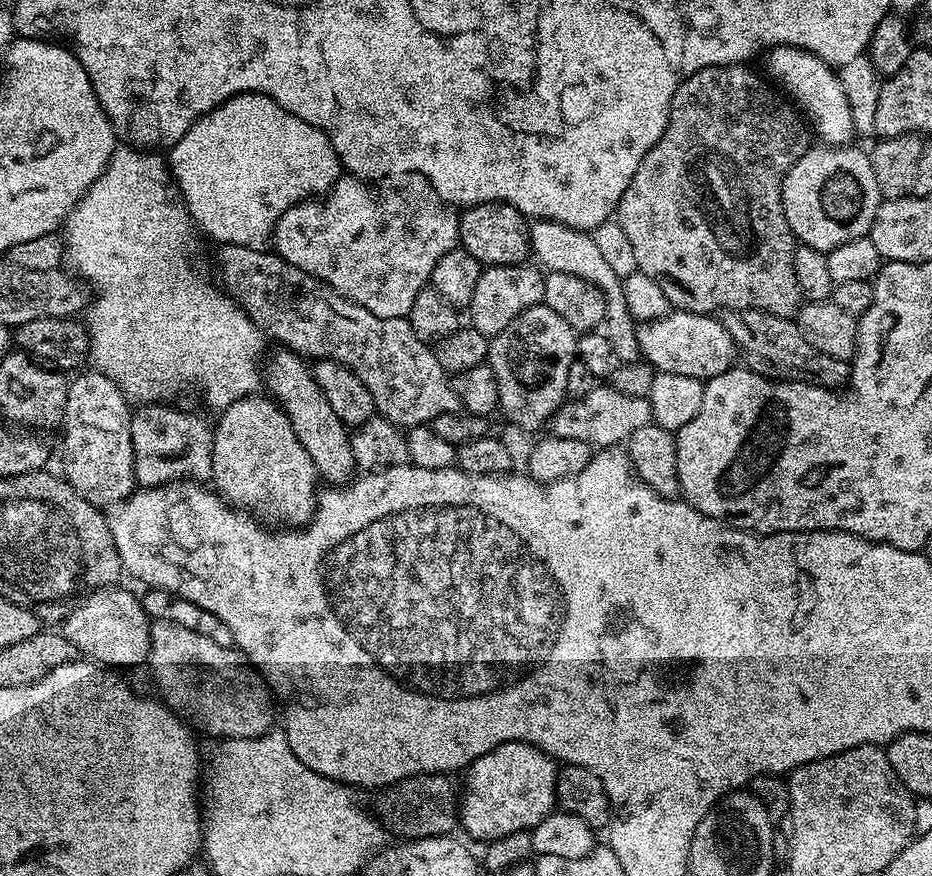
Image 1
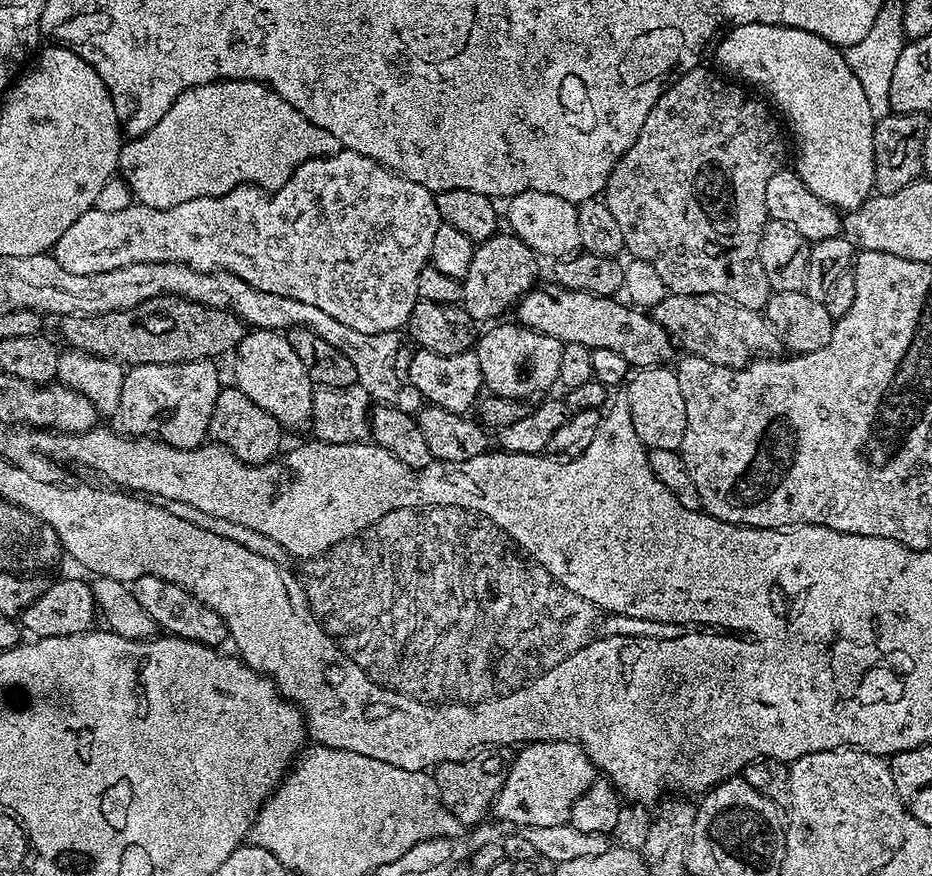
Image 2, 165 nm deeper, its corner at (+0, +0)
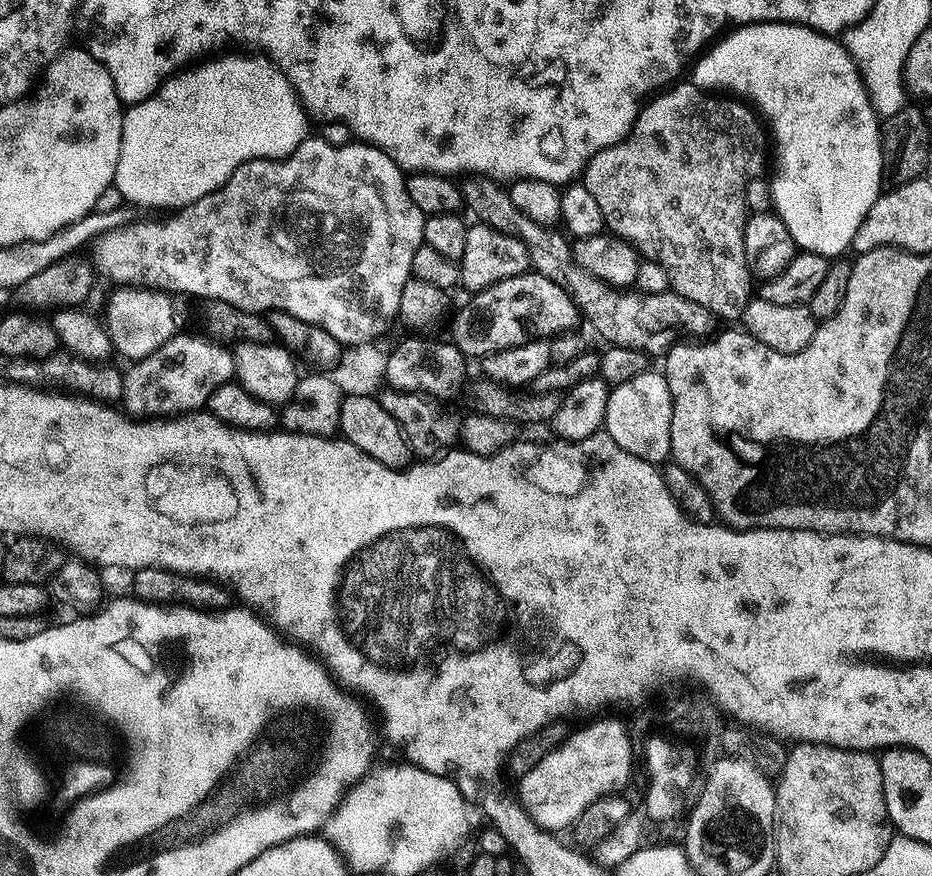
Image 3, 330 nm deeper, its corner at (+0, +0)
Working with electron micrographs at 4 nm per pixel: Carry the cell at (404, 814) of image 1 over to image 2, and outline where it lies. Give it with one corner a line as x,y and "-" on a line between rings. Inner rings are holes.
489,746
479,749
467,760
447,760
436,765
434,779
436,791
445,808
458,818
462,826
477,826
485,823
493,811
498,794
506,782
506,774
514,752
508,746

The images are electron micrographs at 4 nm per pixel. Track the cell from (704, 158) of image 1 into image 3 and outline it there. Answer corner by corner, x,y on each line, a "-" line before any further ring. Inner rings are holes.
691,82
679,84
677,83
675,86
653,95
641,107
640,113
637,114
636,120
632,123
632,129
628,131
627,136
623,140
619,140
614,146
602,150
590,158
590,162
584,167
582,173
582,183
586,186
586,190
590,190
594,202
598,202
598,210
602,210
605,229
611,235
620,236
623,240
631,242
644,260
653,260
661,264
668,275
671,291
677,292
678,295
690,302
694,302
698,307
703,308
705,313
712,315
713,312
714,315
721,316
724,320
735,320
736,322
741,319
743,310
747,307
754,292
754,280
748,271
748,263
744,258
744,222
746,219
744,187
747,186
748,179
751,176
758,175
764,168
766,132
758,119
757,113
747,103
709,94
705,89
697,88

